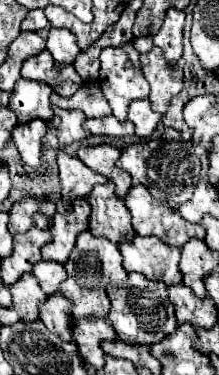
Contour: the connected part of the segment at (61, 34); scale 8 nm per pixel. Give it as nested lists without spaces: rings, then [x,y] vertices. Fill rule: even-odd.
[[[51,27],[51,31],[49,31],[47,49],[61,65],[71,65],[81,51],[77,47],[77,39],[73,37],[73,33],[69,29],[55,29],[55,27]]]

